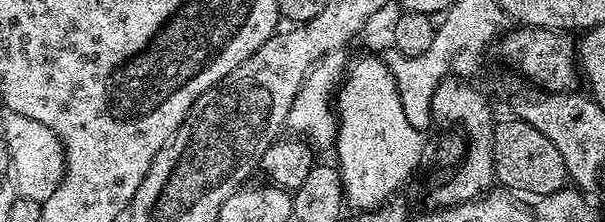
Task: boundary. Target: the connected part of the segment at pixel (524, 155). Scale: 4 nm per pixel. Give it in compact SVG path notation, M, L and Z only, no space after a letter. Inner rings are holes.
M520 120L498 121L493 128L493 159L497 182L506 191L520 192L525 196L548 196L566 189L569 173L559 148L531 124ZM522 190L522 191L521 191Z

